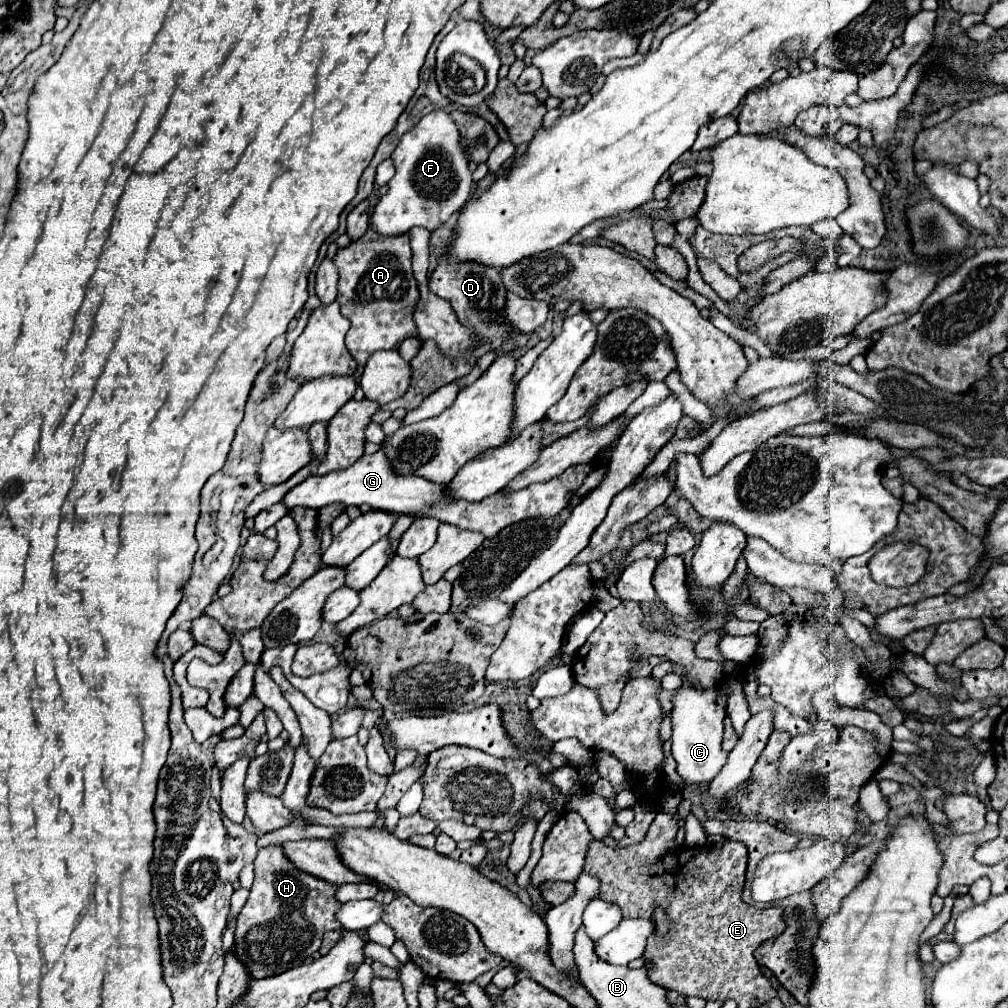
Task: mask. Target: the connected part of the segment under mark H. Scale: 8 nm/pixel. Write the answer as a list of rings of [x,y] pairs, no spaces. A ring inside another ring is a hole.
[[[281,845],[259,849],[255,859],[255,881],[249,899],[237,917],[235,929],[235,953],[253,979],[273,977],[301,965],[307,957],[319,951],[323,933],[331,929],[343,931],[341,925],[333,921],[333,911],[341,907],[335,899],[335,891],[337,887],[333,883],[297,869],[285,857]],[[285,915],[291,923],[269,925]]]

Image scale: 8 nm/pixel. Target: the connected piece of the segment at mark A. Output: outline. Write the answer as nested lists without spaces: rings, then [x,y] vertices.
[[[369,229],[359,241],[339,249],[333,263],[339,271],[337,301],[341,303],[341,315],[351,321],[345,347],[357,361],[355,375],[359,381],[369,355],[379,349],[397,349],[403,339],[417,337],[413,311],[419,301],[419,289],[411,271],[409,235],[381,237]]]

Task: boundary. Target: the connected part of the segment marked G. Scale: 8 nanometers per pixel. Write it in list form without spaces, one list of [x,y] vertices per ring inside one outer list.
[[[377,451],[375,455],[363,455],[355,465],[347,469],[337,469],[327,475],[309,475],[305,481],[295,485],[281,503],[287,509],[305,507],[305,509],[323,509],[327,505],[371,505],[373,509],[383,509],[387,513],[409,513],[417,507],[425,507],[433,497],[441,497],[441,489],[445,485],[433,485],[431,481],[425,481],[423,477],[401,477],[393,473],[387,457],[383,457],[383,451]]]

